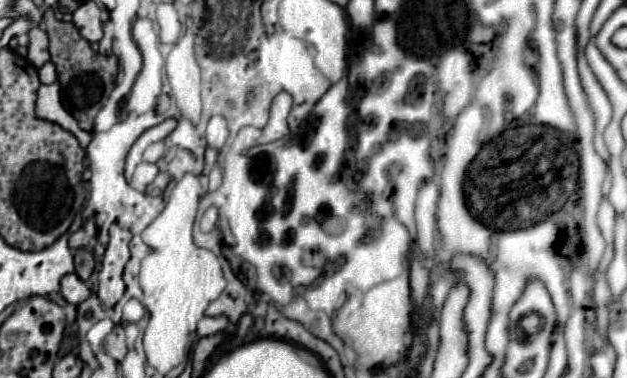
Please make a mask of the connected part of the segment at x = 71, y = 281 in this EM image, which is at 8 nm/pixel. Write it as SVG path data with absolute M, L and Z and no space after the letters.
M74 273L66 275L60 281L60 293L62 297L72 303L72 305L80 305L82 301L86 301L90 297L90 289L86 287L86 283L82 283Z

